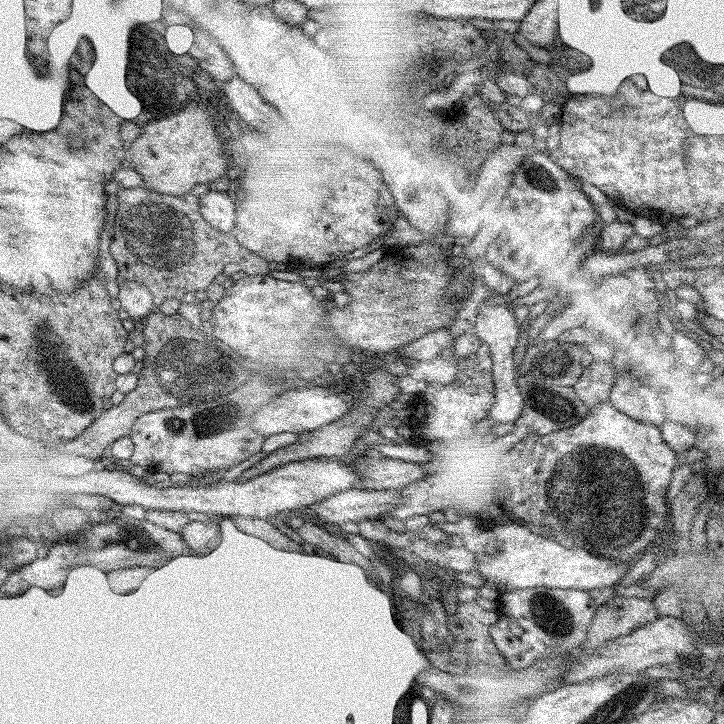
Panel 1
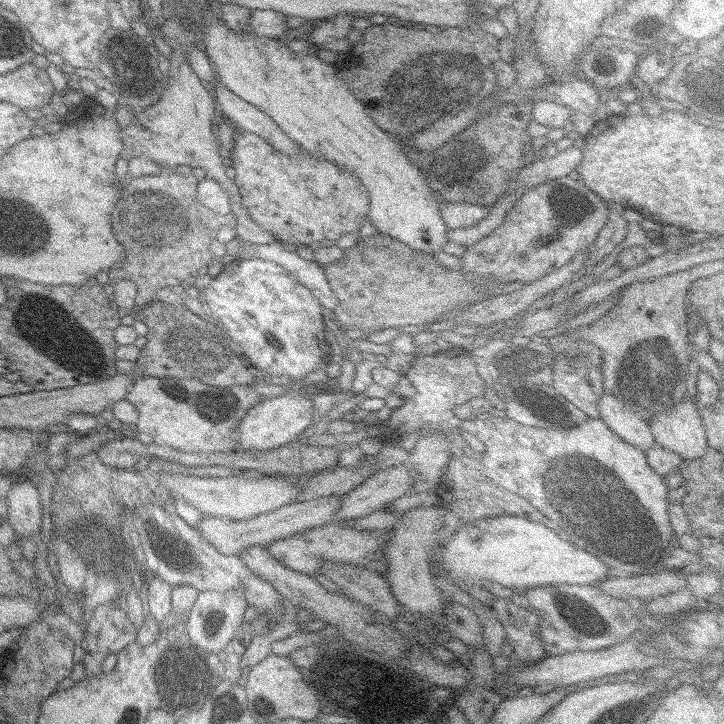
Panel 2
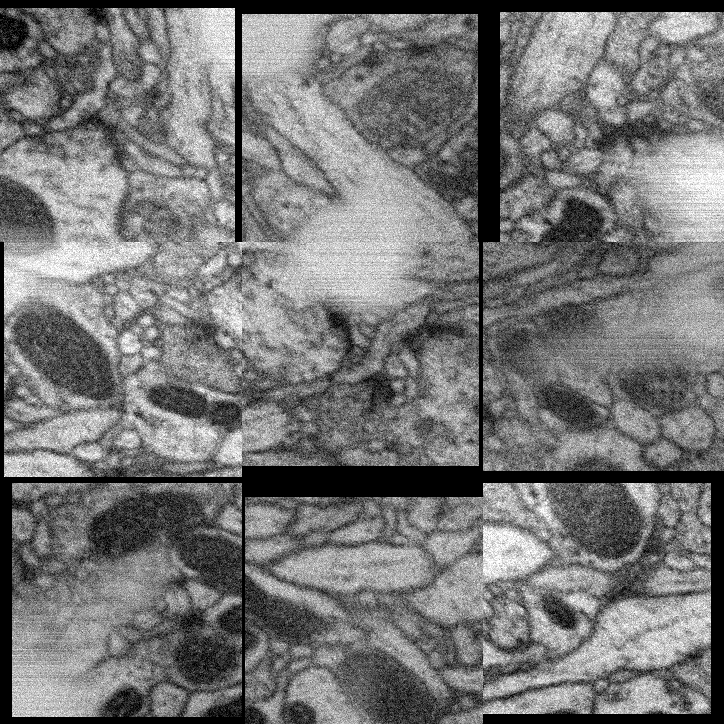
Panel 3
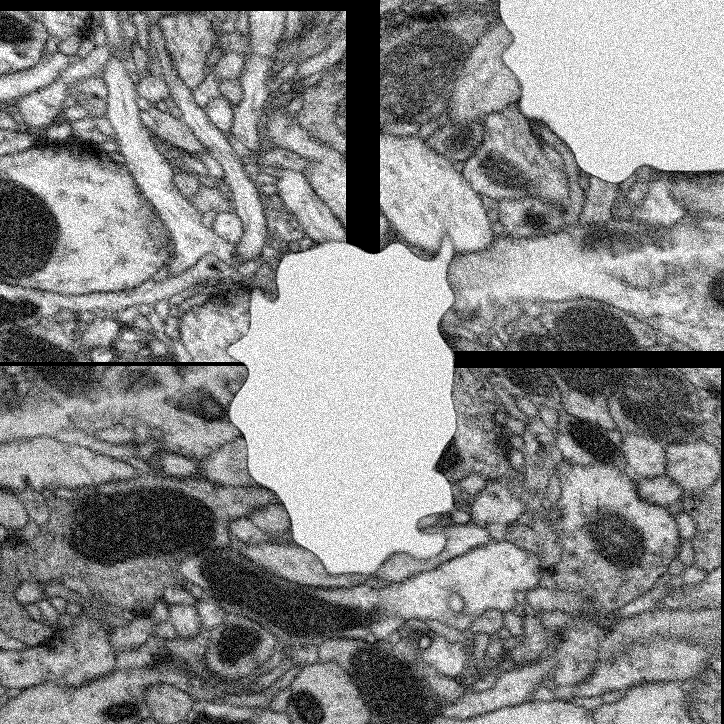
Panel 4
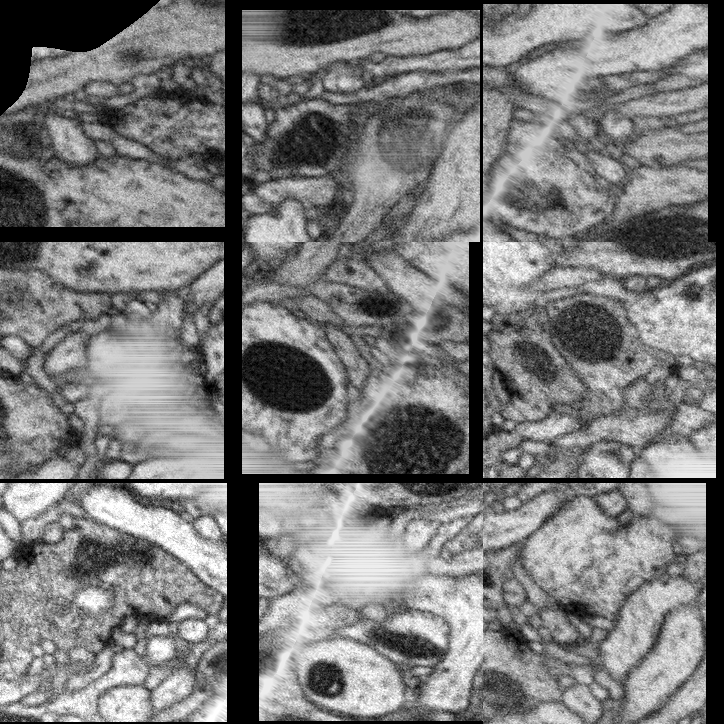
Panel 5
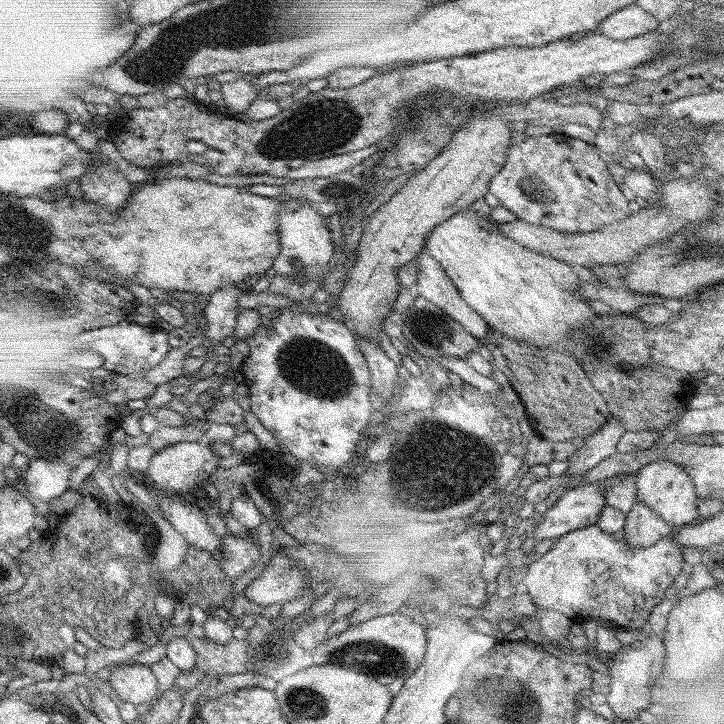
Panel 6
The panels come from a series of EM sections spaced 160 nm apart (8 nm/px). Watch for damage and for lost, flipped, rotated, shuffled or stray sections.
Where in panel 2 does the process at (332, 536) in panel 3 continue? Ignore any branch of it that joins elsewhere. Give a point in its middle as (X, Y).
(383, 487)

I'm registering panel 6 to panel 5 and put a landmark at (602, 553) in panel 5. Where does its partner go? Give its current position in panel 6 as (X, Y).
(606, 559)

